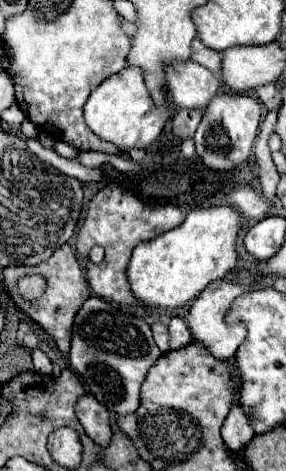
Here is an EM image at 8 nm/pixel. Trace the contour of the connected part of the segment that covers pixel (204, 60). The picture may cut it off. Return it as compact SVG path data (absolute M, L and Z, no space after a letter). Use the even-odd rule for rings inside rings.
M199 39L193 41L193 53L191 53L191 59L199 65L203 65L205 69L213 71L213 73L219 73L221 69L221 53L219 51L213 51L209 47L205 47Z

